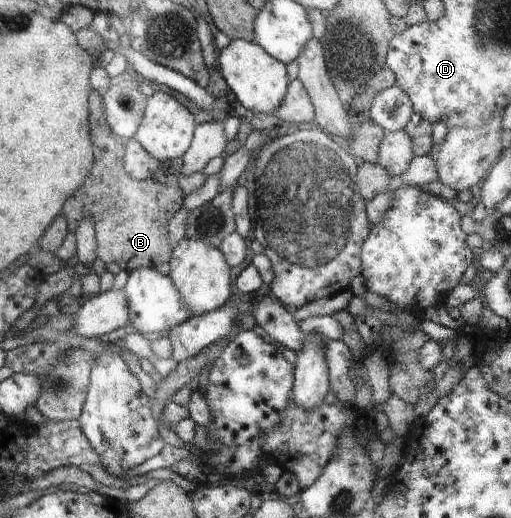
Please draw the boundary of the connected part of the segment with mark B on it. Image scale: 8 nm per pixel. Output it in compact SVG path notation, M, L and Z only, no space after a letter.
M92 91L92 139L95 141L96 163L80 199L68 203L72 227L80 227L85 217L95 221L98 255L106 264L118 263L129 275L146 268L160 267L172 261L175 246L170 239L170 224L176 213L185 207L186 195L177 181L161 183L154 179L137 180L126 167L128 137L116 135L108 123L107 104L99 91Z

